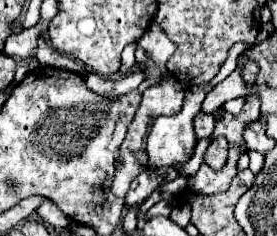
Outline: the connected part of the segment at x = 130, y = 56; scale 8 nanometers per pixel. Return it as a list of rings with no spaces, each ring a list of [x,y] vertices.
[[[129,43],[125,49],[123,49],[123,53],[121,53],[121,73],[127,73],[127,71],[131,71],[133,69],[133,65],[135,65],[135,49],[137,49],[137,43]]]

